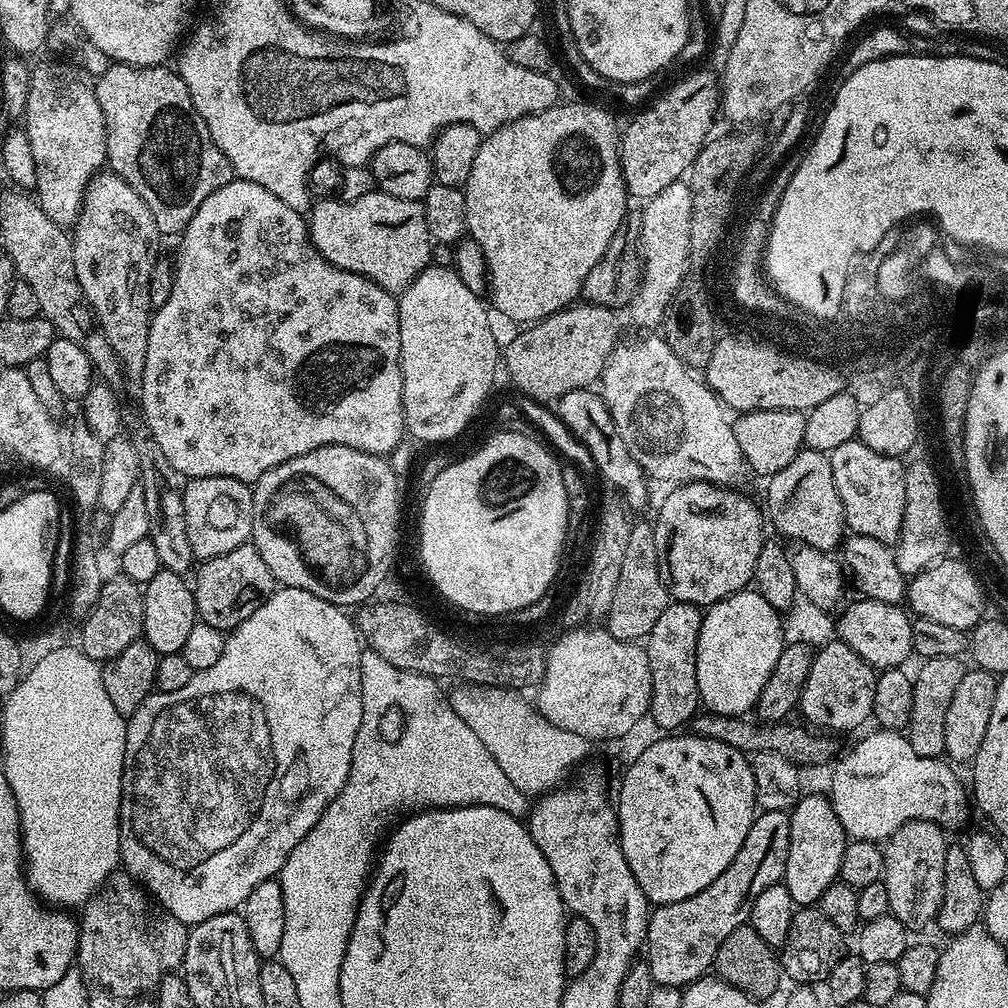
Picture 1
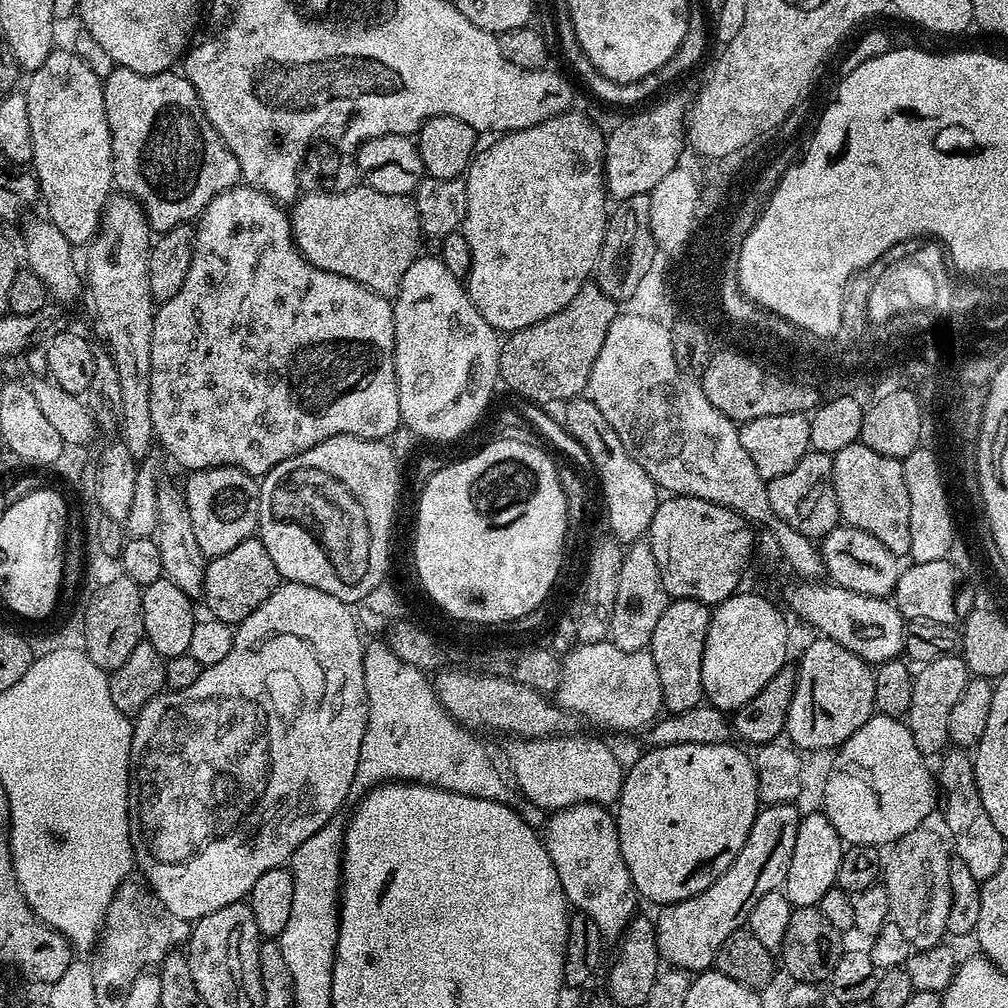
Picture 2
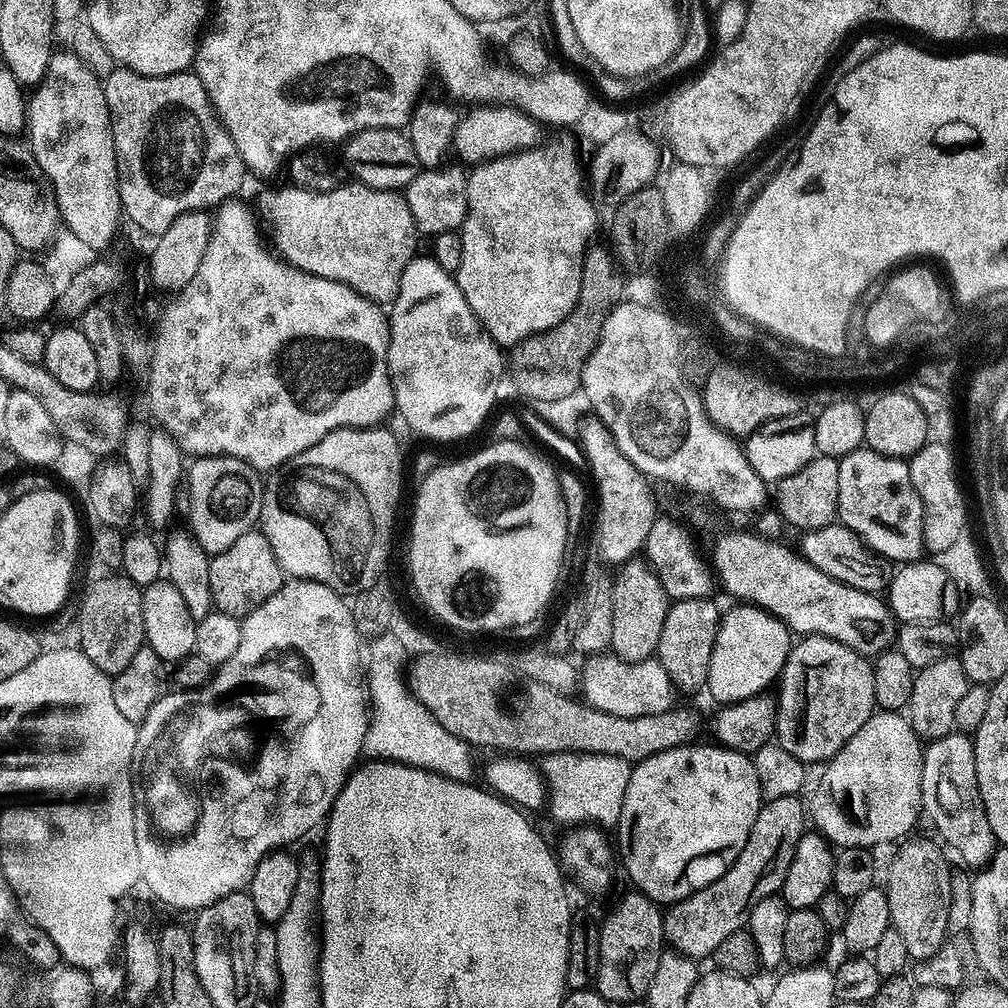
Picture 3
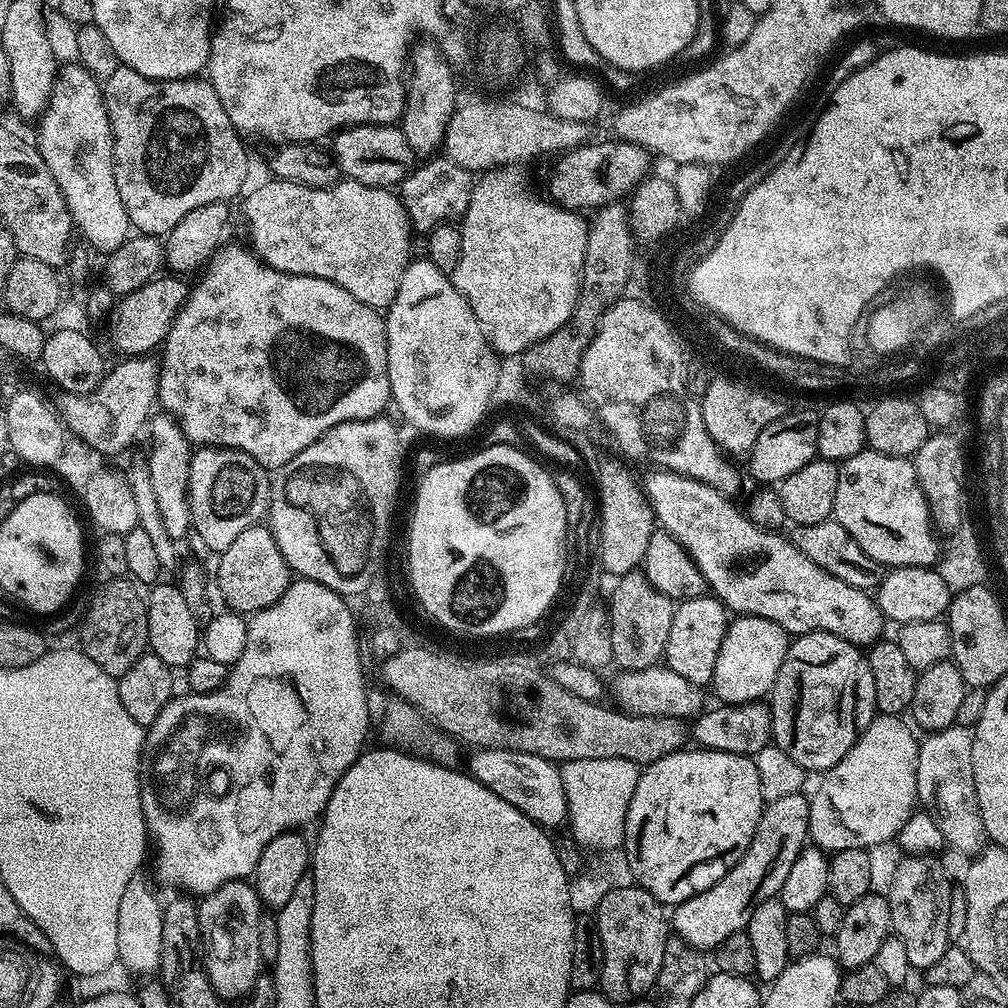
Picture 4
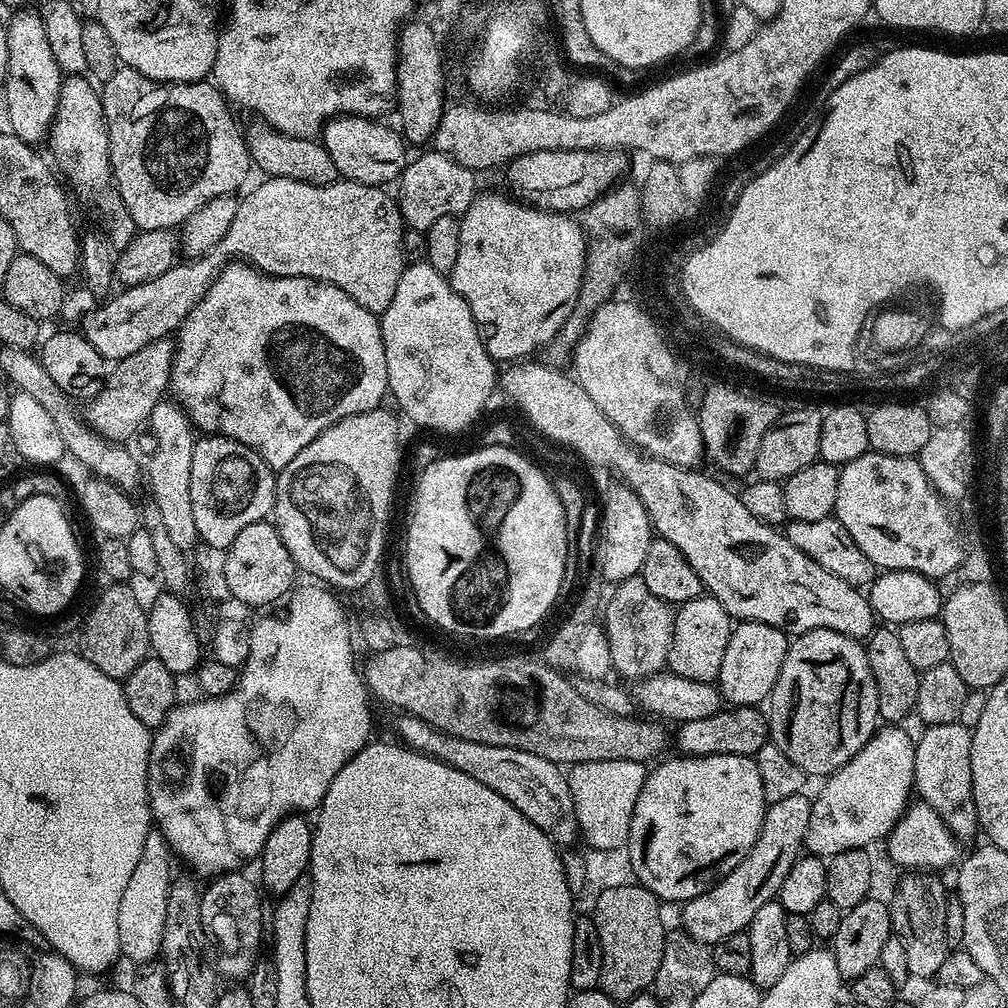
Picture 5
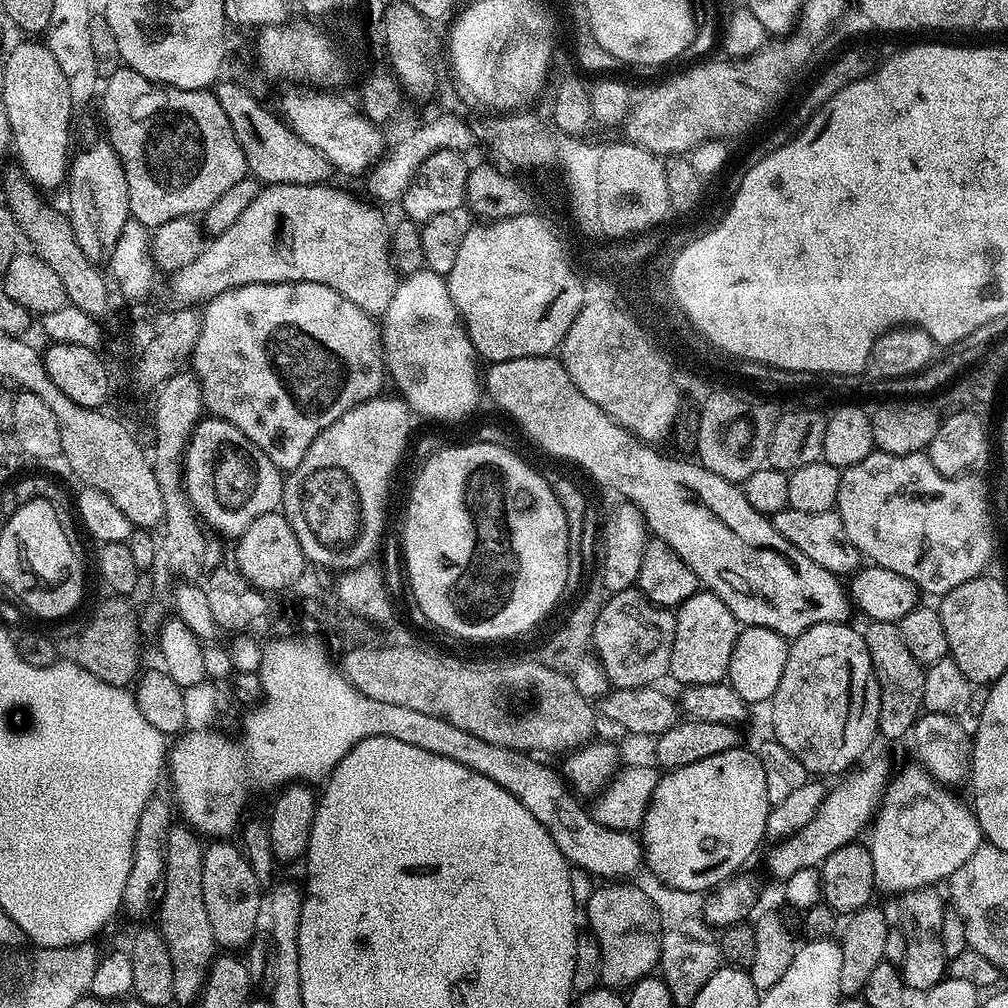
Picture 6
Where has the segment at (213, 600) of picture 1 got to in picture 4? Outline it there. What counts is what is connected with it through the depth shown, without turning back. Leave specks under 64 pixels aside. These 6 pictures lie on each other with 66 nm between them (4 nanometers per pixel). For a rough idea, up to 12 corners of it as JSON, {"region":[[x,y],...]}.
{"region":[[250,526],[219,553],[214,588],[237,614],[269,608],[294,576]]}

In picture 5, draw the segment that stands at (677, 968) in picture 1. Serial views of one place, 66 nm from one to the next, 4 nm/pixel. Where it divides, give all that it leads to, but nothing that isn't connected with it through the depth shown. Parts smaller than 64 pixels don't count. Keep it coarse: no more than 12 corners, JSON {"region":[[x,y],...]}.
{"region":[[812,800],[764,809],[746,858],[683,901],[683,931],[709,946],[777,899],[804,848]]}

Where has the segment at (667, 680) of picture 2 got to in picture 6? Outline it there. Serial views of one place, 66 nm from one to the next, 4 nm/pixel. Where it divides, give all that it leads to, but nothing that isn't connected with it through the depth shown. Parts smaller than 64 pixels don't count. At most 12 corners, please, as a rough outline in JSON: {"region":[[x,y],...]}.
{"region":[[698,590],[676,609],[668,667],[680,686],[719,684],[734,614]]}

